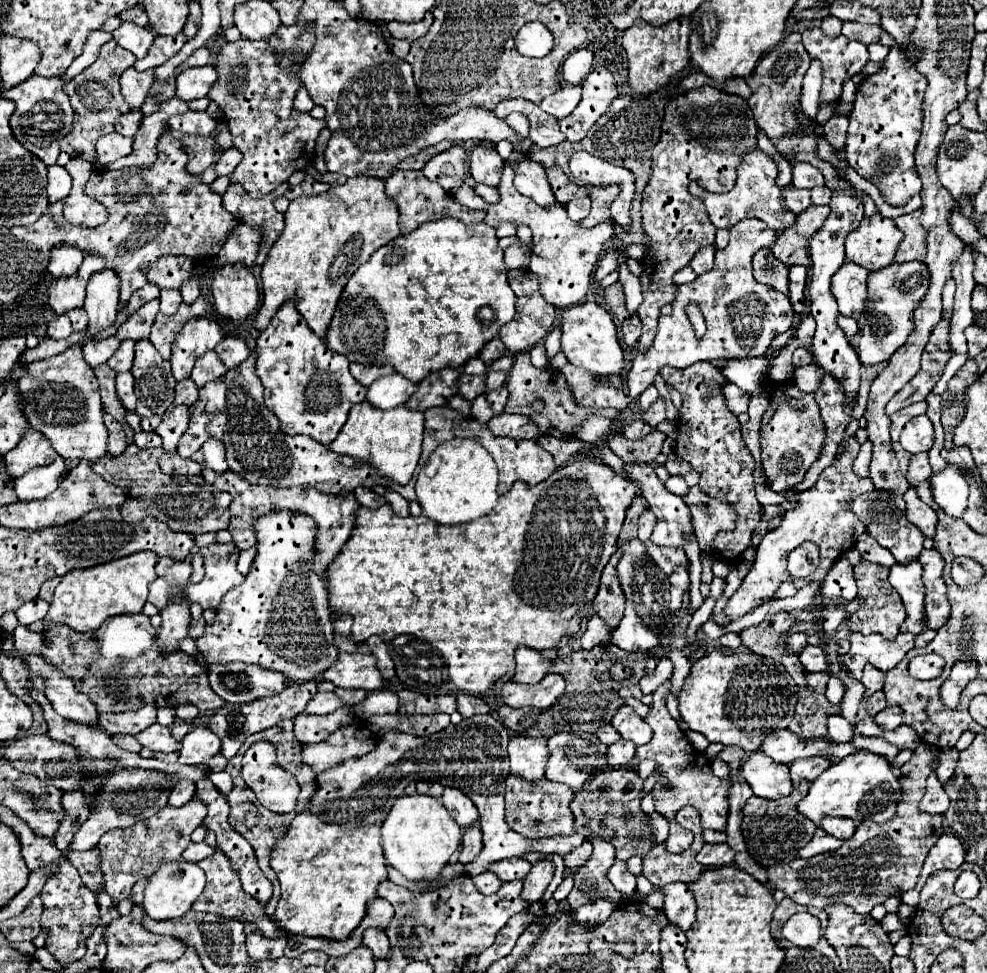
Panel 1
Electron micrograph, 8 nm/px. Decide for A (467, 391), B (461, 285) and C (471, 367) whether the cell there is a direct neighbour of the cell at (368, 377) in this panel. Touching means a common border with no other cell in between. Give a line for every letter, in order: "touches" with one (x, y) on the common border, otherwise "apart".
A: apart
B: touches (375, 364)
C: apart

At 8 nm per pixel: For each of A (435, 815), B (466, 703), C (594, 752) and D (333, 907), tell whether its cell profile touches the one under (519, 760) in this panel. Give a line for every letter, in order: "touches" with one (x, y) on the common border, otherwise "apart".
A: apart
B: apart
C: touches (548, 757)
D: touches (507, 754)

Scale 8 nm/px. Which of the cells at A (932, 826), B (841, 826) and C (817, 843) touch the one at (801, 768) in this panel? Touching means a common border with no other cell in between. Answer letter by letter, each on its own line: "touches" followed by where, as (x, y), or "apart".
A: apart
B: apart
C: apart

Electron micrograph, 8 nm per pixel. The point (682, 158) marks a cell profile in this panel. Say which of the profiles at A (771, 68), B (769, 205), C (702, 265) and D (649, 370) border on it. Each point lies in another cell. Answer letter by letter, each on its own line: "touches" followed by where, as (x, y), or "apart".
A: touches (752, 113)
B: touches (715, 192)
C: touches (698, 250)
D: touches (655, 331)

